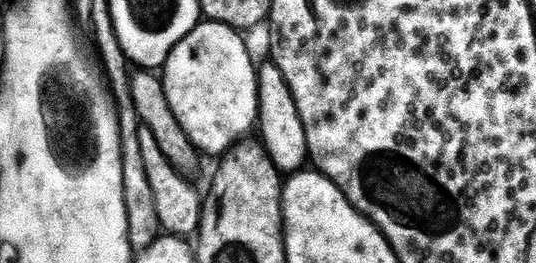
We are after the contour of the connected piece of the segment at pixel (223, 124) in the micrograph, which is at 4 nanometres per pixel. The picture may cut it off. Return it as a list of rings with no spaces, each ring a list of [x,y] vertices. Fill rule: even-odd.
[[[201,21],[172,49],[167,62],[161,68],[163,88],[165,89],[165,97],[169,97],[169,106],[172,107],[173,113],[177,113],[177,121],[181,121],[181,125],[185,129],[185,133],[189,133],[193,145],[199,148],[204,156],[215,155],[214,157],[222,157],[226,155],[236,143],[248,138],[256,130],[259,122],[259,77],[257,74],[257,63],[251,60],[251,55],[247,52],[247,43],[243,39],[246,38],[229,25]]]

